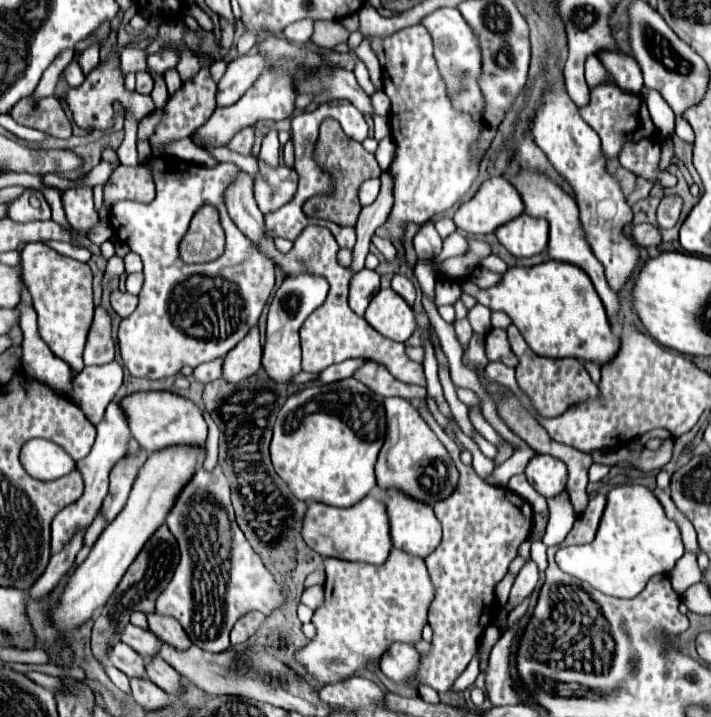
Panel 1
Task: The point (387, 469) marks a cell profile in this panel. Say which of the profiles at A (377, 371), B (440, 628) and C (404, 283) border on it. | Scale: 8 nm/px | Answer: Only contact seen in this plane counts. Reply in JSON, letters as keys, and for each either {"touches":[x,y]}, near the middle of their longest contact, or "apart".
{"A":{"touches":[400,396]},"B":{"touches":[445,448]},"C":"apart"}

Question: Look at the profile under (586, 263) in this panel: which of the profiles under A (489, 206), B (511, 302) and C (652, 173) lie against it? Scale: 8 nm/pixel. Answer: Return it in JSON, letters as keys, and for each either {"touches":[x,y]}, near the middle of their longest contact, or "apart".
{"A":{"touches":[518,191]},"B":{"touches":[593,286]},"C":"apart"}

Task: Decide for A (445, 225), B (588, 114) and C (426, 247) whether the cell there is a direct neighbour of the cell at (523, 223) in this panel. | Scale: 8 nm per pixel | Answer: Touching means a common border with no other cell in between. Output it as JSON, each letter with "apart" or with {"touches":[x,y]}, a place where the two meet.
{"A":"apart","B":"apart","C":"apart"}

